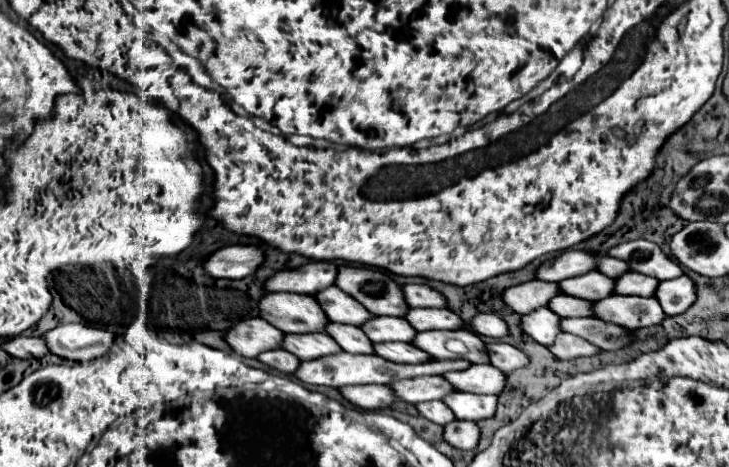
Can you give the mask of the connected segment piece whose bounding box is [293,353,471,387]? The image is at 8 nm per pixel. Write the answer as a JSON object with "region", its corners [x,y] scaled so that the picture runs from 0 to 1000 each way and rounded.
{"region":[[[462,756],[462,760],[449,760],[440,769],[429,773],[416,773],[413,786],[402,799],[405,812],[413,820],[427,820],[427,824],[449,824],[449,829],[471,829],[471,824],[501,824],[501,820],[539,820],[545,812],[561,812],[561,807],[575,807],[575,803],[608,803],[613,794],[635,794],[646,777],[638,769],[608,769],[608,773],[588,773],[588,777],[567,777],[567,782],[547,782],[536,777],[531,769],[523,769],[517,760],[481,760],[479,756]]]}

